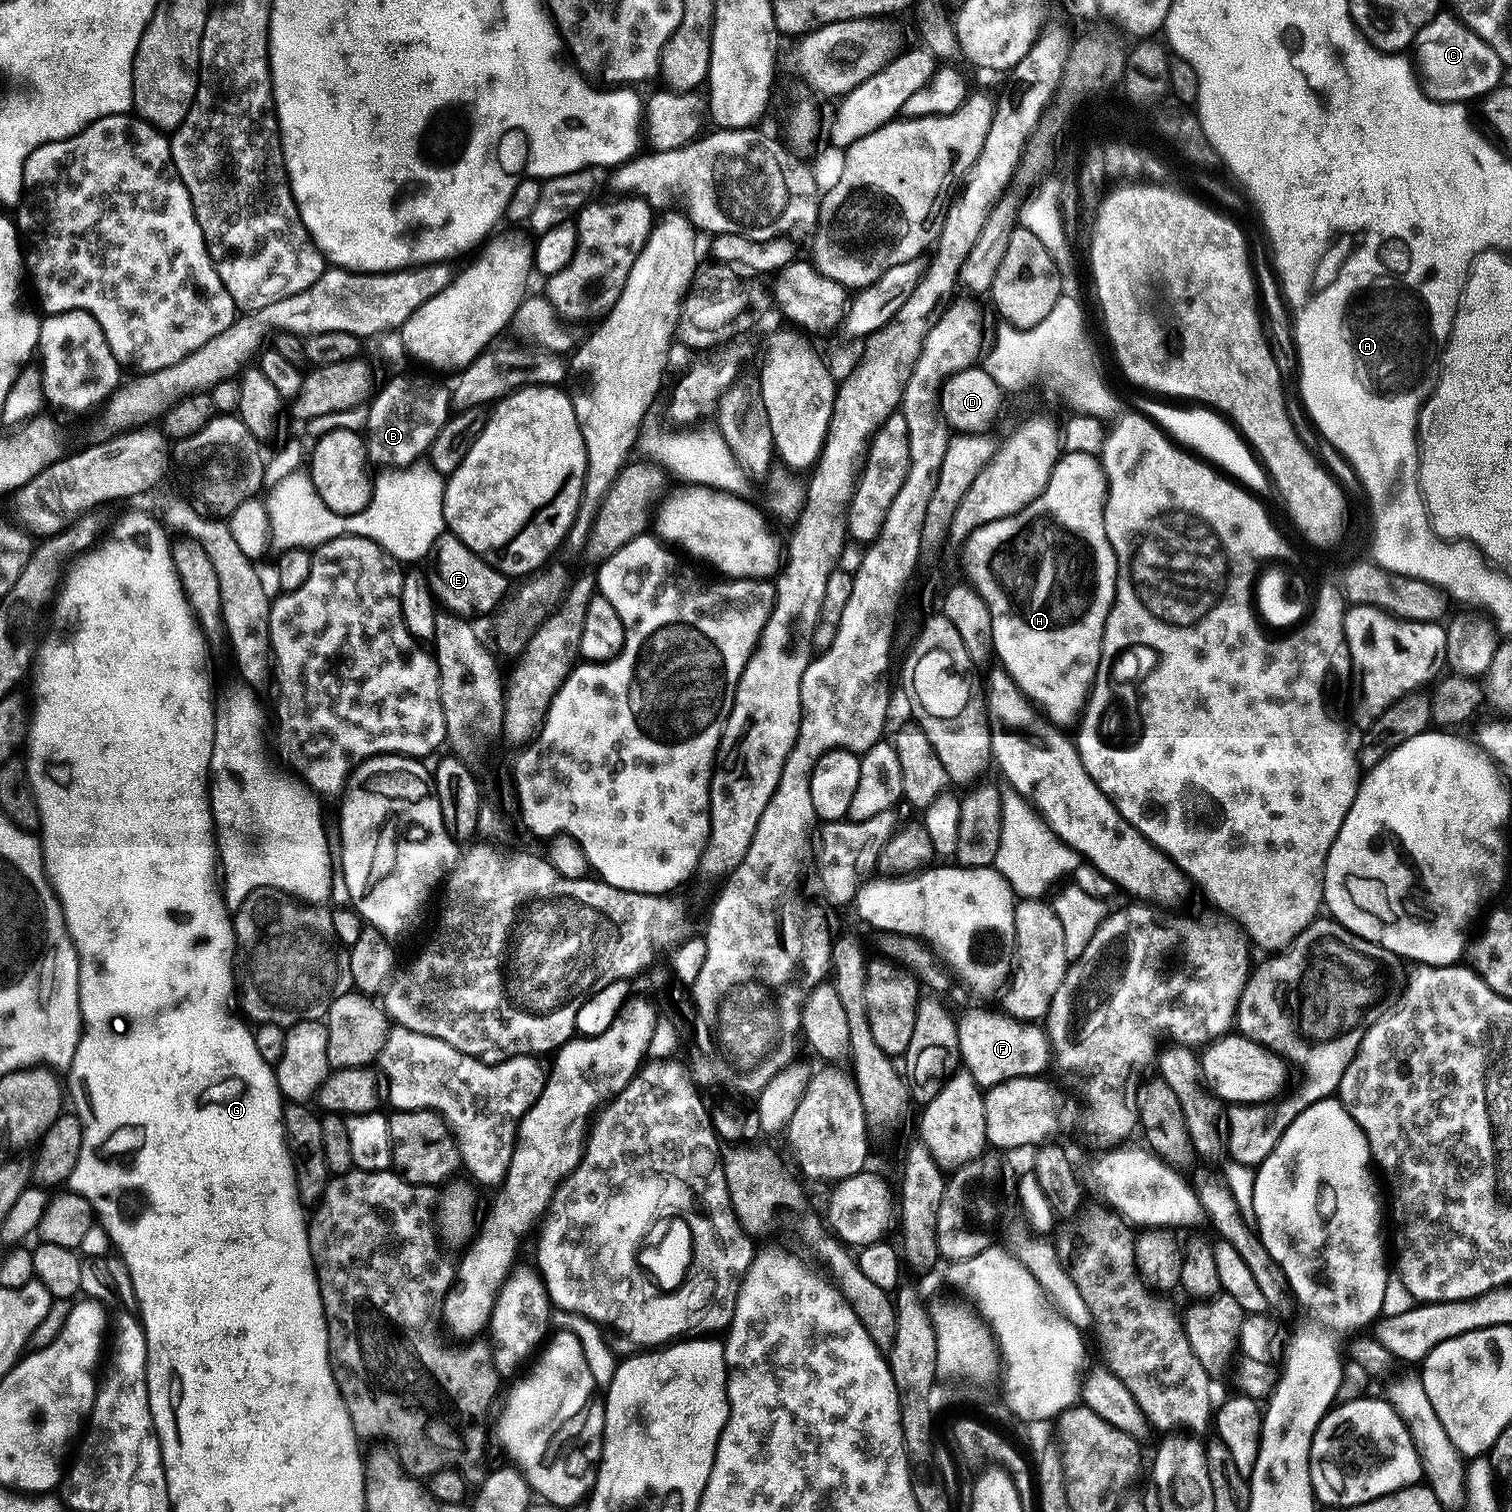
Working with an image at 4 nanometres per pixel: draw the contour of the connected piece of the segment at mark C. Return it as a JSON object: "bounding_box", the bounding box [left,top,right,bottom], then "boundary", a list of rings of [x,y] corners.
{"bounding_box":[1414,14,1506,104],"boundary":[[[1437,14],[1422,30],[1418,30],[1414,41],[1416,58],[1414,68],[1422,81],[1422,87],[1433,100],[1450,104],[1464,104],[1468,100],[1481,98],[1501,87],[1500,75],[1506,72],[1498,54],[1474,30],[1470,30],[1455,14]]]}

